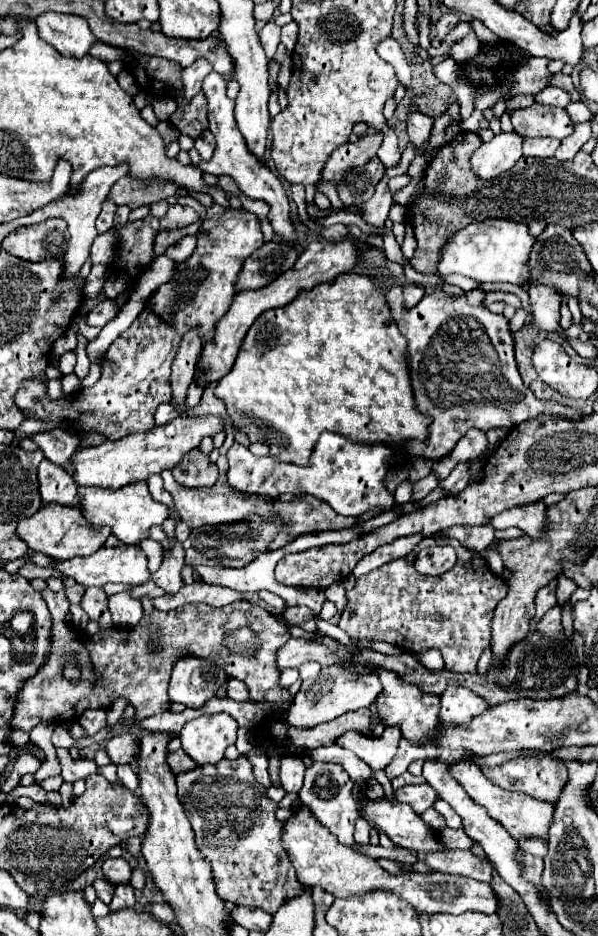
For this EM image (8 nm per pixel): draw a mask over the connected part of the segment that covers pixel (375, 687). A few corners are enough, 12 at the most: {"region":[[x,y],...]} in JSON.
{"region":[[323,667],[303,681],[285,721],[311,729],[371,707],[377,675]]}

